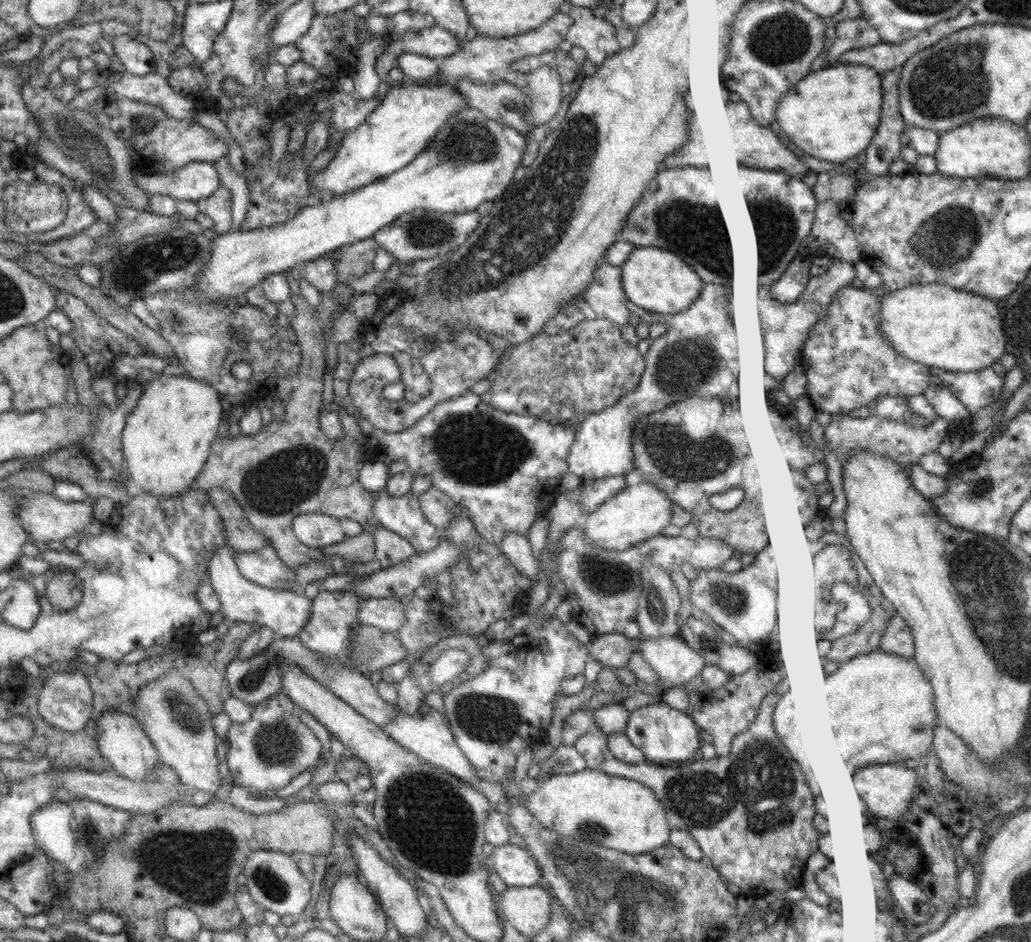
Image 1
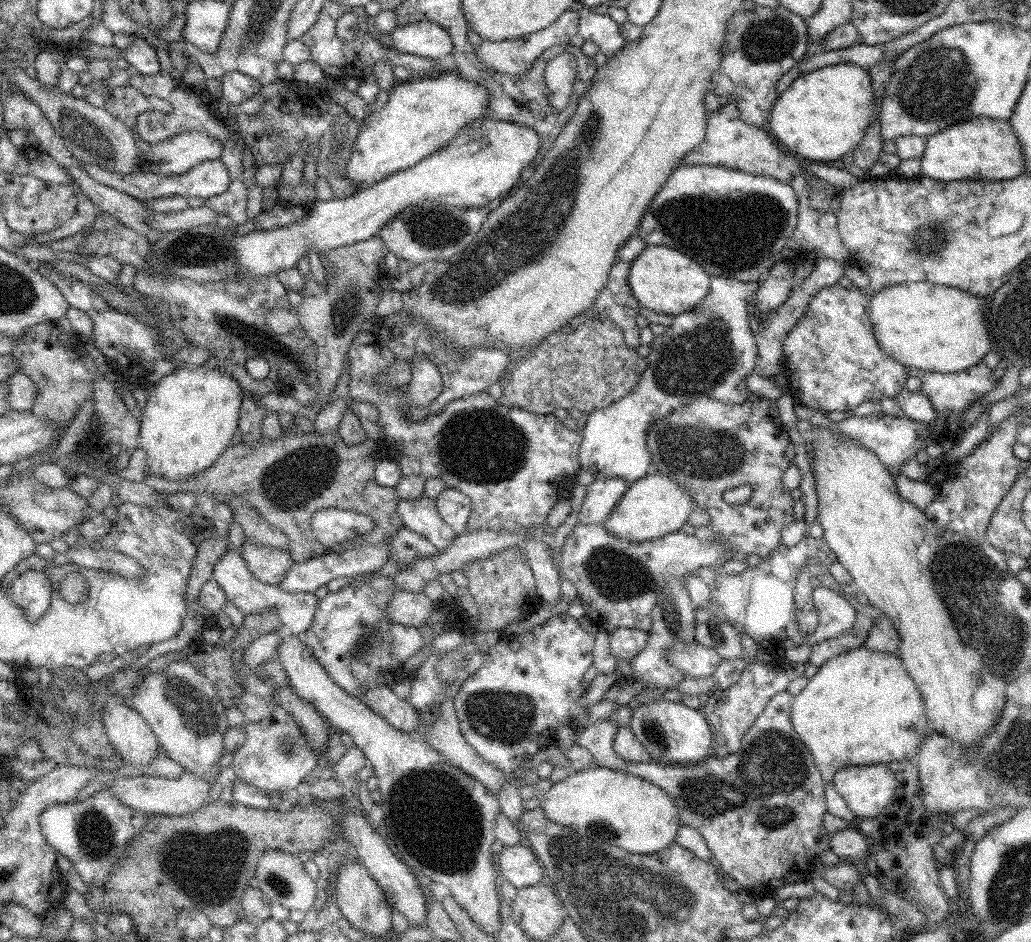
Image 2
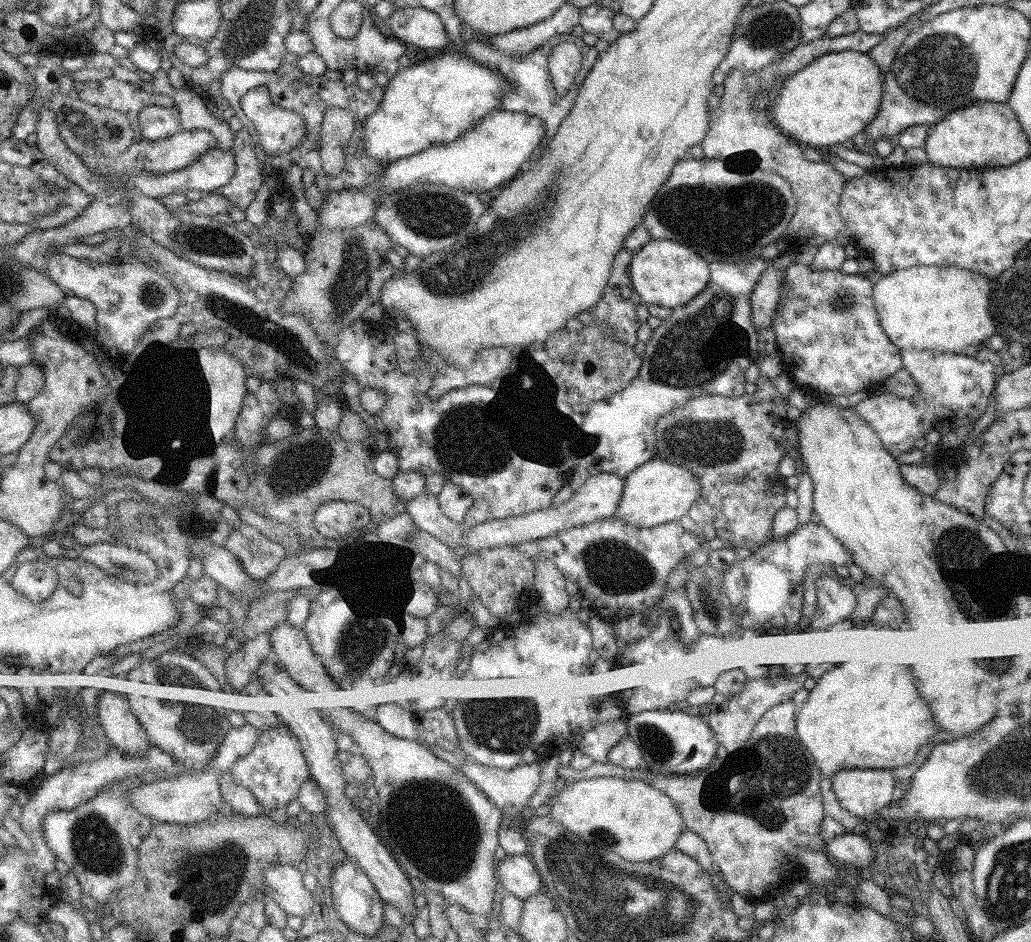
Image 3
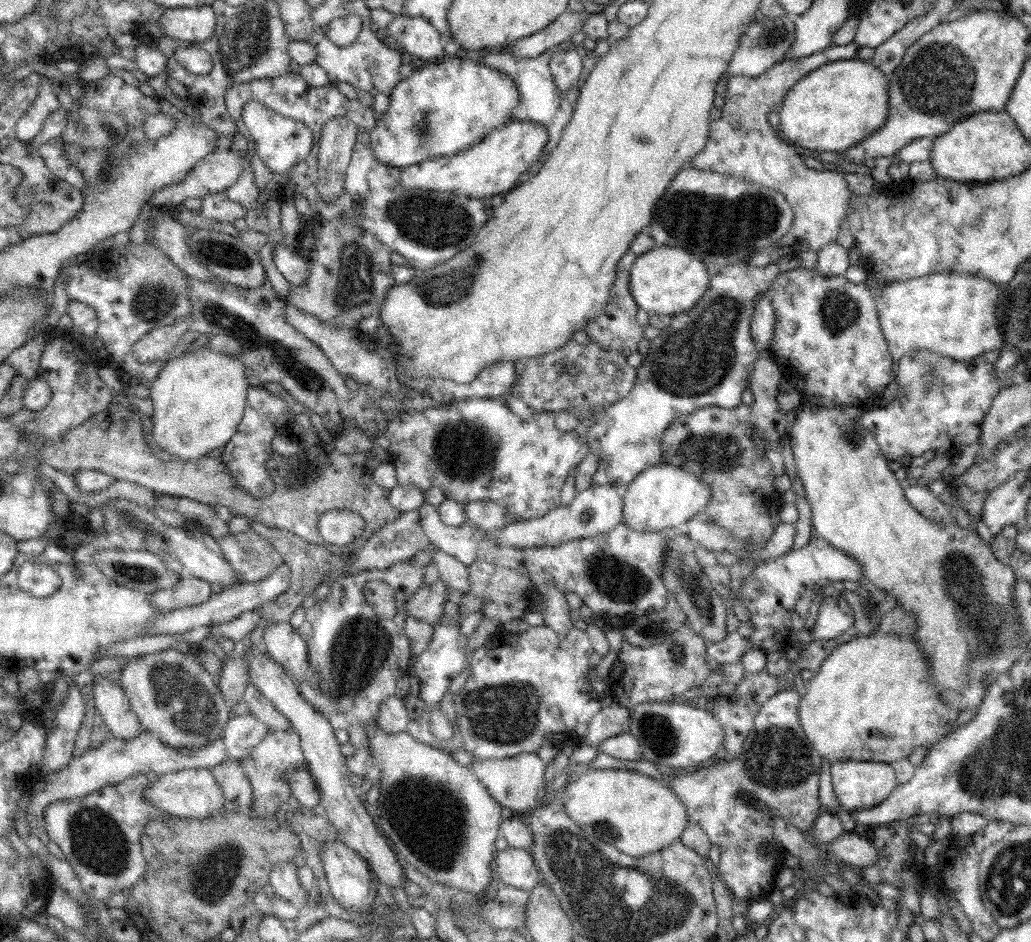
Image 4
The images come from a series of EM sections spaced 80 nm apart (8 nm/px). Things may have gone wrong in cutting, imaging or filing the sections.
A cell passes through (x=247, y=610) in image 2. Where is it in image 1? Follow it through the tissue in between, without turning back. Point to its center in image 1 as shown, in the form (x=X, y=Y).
(x=284, y=612)

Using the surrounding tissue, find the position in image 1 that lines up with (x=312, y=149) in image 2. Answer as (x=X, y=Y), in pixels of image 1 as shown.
(x=304, y=150)

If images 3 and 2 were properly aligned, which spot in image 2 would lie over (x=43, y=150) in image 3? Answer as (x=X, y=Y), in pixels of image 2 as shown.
(x=43, y=154)

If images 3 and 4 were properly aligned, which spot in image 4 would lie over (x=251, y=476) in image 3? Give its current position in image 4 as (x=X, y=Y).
(x=251, y=484)

